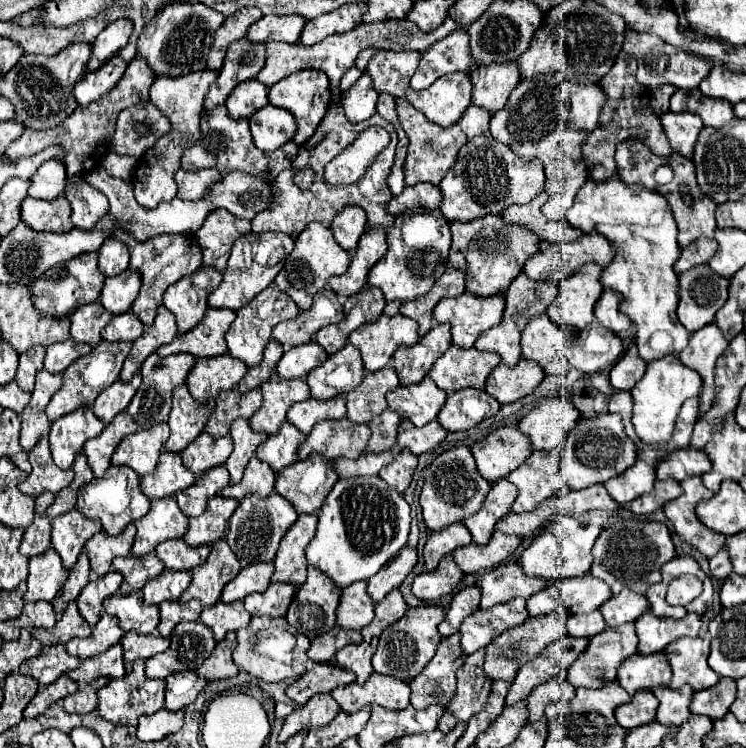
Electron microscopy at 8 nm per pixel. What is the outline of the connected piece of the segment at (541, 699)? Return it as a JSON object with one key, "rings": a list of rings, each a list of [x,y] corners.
{"rings":[[[558,675],[558,677],[552,677],[550,681],[538,685],[530,697],[526,699],[526,705],[528,705],[528,711],[530,711],[530,717],[528,721],[534,723],[538,721],[542,715],[544,715],[544,709],[546,705],[550,703],[556,703],[556,701],[570,701],[574,697],[576,689],[566,681],[566,675]]]}

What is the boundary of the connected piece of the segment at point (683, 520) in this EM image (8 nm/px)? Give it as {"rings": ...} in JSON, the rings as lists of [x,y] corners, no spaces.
{"rings":[[[698,475],[694,477],[688,477],[684,481],[680,481],[684,493],[674,499],[674,501],[668,501],[664,505],[664,513],[666,517],[672,521],[676,533],[686,539],[688,543],[692,543],[700,553],[704,553],[706,557],[712,557],[718,553],[718,549],[724,545],[724,539],[720,533],[714,533],[710,529],[706,529],[698,519],[696,519],[696,505],[700,501],[706,501],[710,499],[714,493],[710,493]]]}

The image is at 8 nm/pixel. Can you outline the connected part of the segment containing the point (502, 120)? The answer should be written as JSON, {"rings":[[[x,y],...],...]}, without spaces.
{"rings":[[[548,73],[542,77],[522,79],[516,85],[516,89],[512,91],[508,103],[498,113],[492,115],[490,133],[494,139],[508,145],[518,157],[536,157],[542,161],[544,173],[546,173],[546,191],[550,195],[550,199],[542,207],[542,211],[544,211],[544,215],[548,215],[548,219],[564,217],[564,211],[572,205],[574,195],[578,193],[580,185],[588,177],[586,165],[582,161],[582,143],[584,143],[586,135],[598,125],[598,115],[602,111],[604,101],[606,101],[606,95],[598,85],[578,85],[578,83],[572,85],[570,81],[560,79],[560,75]]]}

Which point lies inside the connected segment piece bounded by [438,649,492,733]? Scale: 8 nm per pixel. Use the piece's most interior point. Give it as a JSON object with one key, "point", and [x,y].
{"point":[472,685]}

